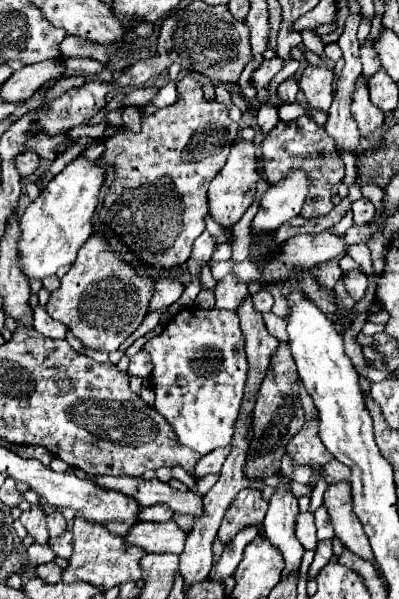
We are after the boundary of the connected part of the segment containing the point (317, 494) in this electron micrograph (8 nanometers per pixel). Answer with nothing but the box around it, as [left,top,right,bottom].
[309,477,328,514]

